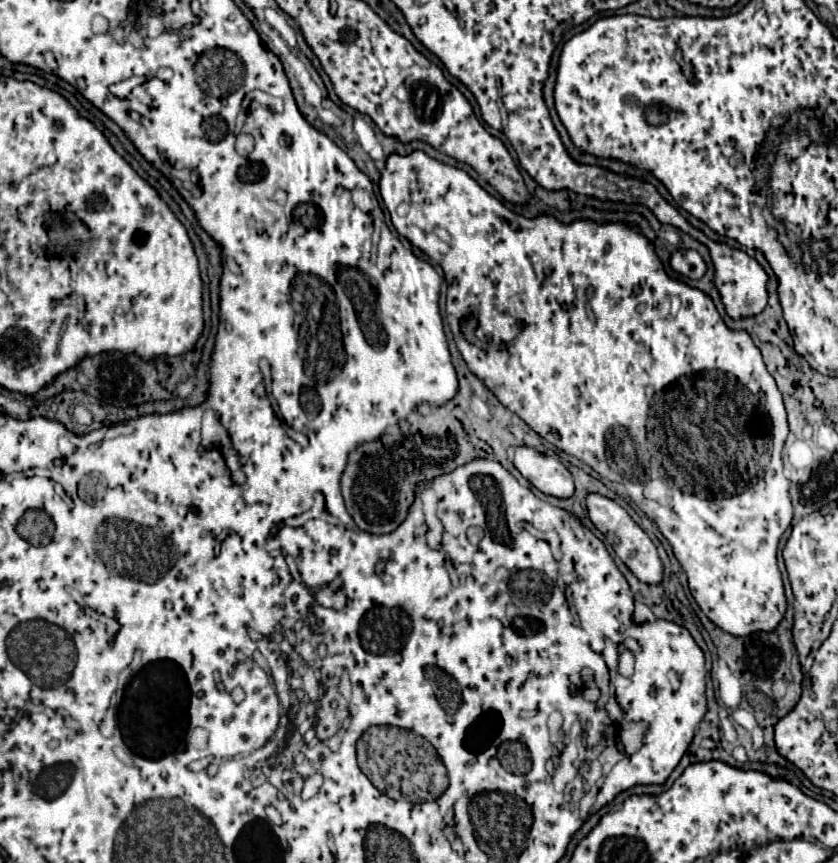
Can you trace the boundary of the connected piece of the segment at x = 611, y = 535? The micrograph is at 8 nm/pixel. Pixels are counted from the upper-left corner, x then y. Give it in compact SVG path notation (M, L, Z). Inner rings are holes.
M589 494L587 496L587 510L589 510L589 518L595 524L595 528L607 538L607 542L611 544L611 548L615 550L615 554L621 558L621 562L645 584L659 584L663 578L663 564L659 560L657 548L651 542L651 538L631 520L631 516L613 500L601 496L601 494Z

